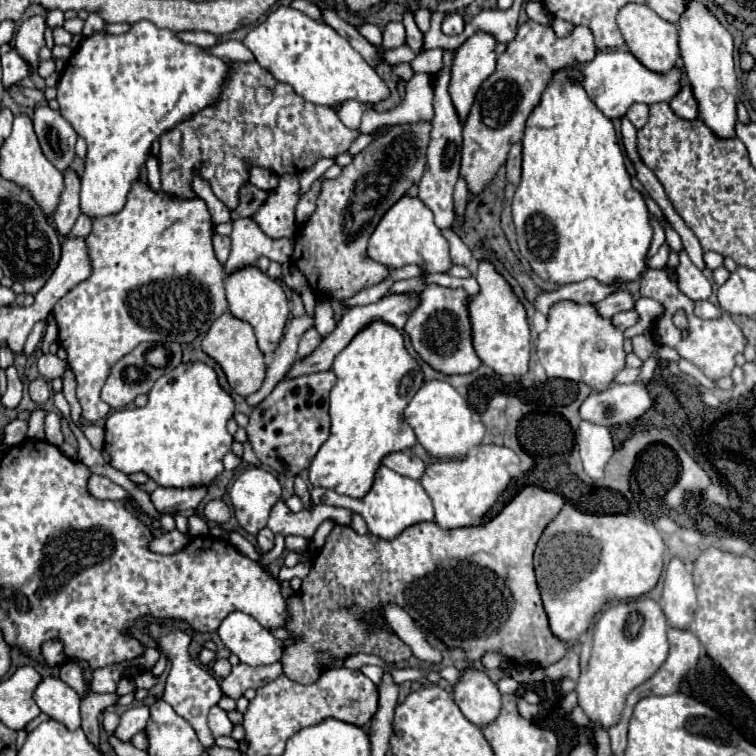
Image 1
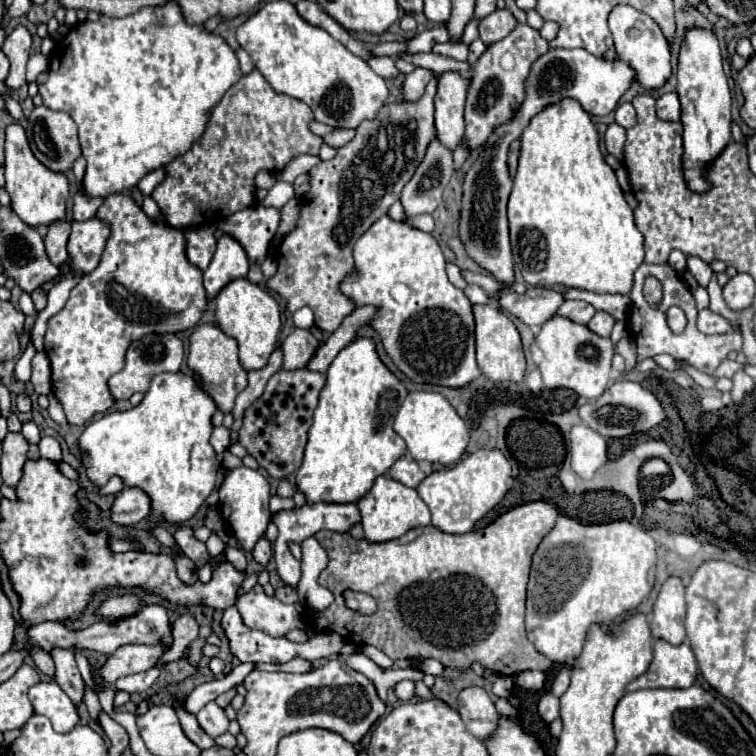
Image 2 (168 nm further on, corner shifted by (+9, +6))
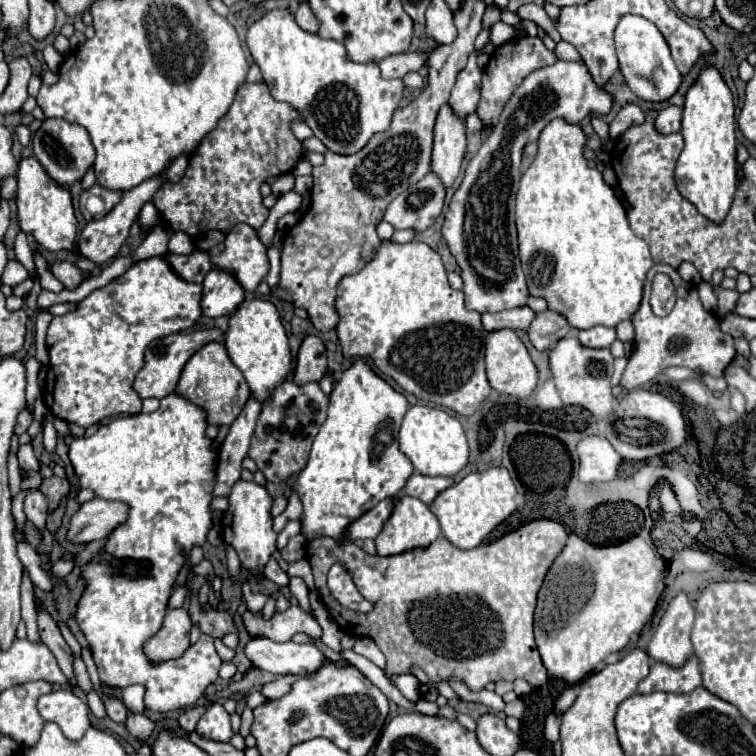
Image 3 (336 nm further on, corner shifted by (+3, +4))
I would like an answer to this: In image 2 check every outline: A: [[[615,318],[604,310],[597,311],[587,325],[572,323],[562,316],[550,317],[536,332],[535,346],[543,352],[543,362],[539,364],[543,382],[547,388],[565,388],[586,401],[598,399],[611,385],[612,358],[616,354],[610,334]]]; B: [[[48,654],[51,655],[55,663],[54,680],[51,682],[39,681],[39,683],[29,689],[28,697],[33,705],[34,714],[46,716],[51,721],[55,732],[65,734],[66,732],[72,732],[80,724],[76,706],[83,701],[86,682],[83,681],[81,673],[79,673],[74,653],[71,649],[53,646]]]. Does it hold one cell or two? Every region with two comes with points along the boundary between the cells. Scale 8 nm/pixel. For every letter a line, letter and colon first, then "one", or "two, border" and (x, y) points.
A: two, border (586, 325), (595, 334), (609, 337)
B: two, border (54, 680), (64, 693), (76, 705)

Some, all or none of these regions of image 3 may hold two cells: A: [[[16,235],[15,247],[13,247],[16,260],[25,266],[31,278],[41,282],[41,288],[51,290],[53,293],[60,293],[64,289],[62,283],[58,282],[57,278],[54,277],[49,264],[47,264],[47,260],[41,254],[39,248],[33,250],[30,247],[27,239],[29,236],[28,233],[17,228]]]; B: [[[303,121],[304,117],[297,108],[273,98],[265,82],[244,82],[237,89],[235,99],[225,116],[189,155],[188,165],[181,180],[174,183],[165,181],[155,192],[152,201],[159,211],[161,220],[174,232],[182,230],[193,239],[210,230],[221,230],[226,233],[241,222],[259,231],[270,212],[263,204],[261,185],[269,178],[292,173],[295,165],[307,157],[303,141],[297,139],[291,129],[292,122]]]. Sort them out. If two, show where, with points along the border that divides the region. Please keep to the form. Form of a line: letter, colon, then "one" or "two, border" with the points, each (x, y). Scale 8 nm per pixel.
A: two, border (34, 250), (33, 260), (36, 278)
B: one

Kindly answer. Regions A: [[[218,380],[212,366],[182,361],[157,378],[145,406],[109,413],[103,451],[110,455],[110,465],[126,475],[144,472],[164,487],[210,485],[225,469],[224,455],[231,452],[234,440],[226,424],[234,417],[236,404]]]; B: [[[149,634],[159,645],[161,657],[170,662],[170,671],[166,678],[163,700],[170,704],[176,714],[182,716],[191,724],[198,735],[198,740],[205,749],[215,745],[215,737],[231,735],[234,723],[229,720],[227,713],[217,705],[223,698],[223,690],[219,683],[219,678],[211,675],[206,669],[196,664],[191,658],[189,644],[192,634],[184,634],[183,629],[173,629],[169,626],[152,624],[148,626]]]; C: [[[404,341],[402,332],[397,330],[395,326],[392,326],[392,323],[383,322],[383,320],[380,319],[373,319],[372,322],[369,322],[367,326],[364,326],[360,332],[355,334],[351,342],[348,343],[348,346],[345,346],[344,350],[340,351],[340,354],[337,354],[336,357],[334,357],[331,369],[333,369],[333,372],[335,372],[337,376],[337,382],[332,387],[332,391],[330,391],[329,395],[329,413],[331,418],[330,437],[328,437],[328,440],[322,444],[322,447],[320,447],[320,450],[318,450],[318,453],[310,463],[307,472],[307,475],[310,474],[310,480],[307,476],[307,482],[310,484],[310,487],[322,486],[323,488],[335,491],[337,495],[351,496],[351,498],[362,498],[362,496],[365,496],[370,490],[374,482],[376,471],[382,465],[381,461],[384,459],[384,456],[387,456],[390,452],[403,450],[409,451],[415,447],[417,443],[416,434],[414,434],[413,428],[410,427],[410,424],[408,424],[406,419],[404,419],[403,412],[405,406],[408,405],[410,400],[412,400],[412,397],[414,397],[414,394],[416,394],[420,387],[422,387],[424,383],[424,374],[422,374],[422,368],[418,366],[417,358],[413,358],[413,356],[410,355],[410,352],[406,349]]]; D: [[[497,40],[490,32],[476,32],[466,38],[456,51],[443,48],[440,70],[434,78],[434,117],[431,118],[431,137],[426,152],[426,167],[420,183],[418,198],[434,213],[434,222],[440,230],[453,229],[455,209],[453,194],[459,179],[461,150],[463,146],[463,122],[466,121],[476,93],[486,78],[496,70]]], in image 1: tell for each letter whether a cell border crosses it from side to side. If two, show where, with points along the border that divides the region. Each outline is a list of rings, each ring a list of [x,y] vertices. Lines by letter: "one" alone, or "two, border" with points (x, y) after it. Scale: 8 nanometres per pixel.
A: one
B: two, border (216, 705), (208, 711), (206, 716), (206, 724), (215, 736)
C: one
D: two, border (455, 51), (448, 90), (455, 111), (462, 123)

